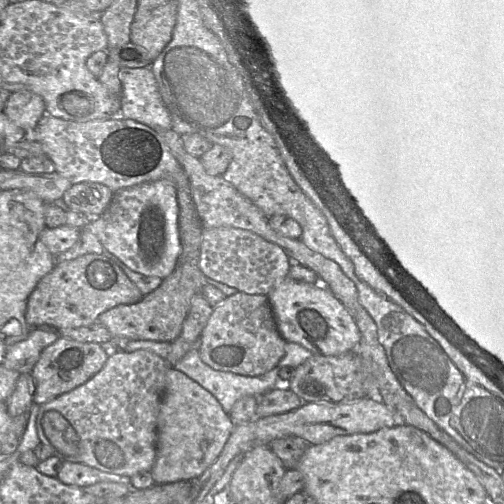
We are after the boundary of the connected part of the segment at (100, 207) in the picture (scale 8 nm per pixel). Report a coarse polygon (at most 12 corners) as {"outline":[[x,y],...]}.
{"outline":[[95,182],[73,184],[62,199],[69,209],[97,217],[114,192]]}

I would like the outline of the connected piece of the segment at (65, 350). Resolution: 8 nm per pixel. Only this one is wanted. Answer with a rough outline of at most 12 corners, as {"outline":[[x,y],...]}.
{"outline":[[60,336],[31,371],[40,406],[84,384],[107,358]]}

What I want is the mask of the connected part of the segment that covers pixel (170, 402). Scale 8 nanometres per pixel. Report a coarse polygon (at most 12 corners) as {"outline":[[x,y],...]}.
{"outline":[[174,367],[157,417],[156,484],[199,478],[234,424]]}

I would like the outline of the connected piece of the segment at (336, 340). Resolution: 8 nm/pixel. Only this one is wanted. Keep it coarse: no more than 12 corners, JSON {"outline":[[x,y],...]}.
{"outline":[[287,276],[267,297],[286,342],[357,351],[358,327],[325,286]]}

